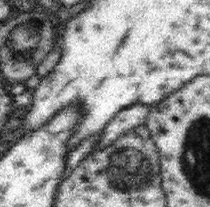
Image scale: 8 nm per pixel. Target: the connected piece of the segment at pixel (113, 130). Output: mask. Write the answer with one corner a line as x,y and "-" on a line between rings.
135,104
121,110
100,132
100,136
94,141
91,150
100,150
120,138
124,131
144,125
151,105

